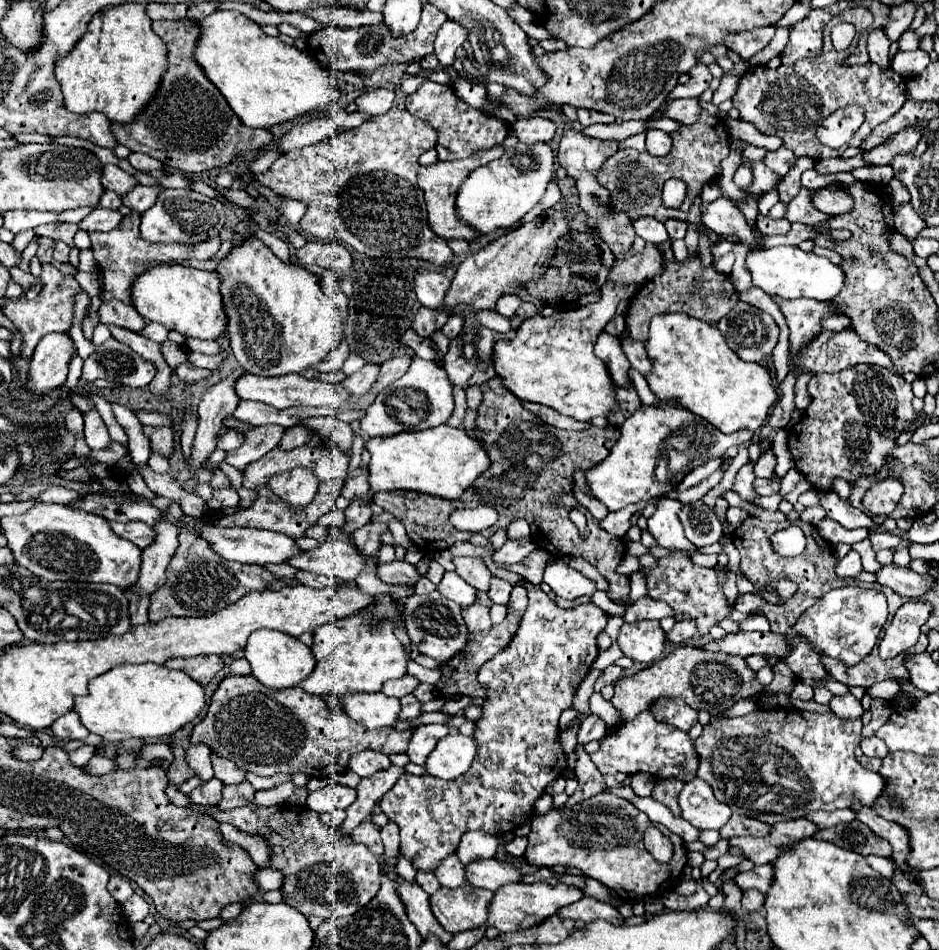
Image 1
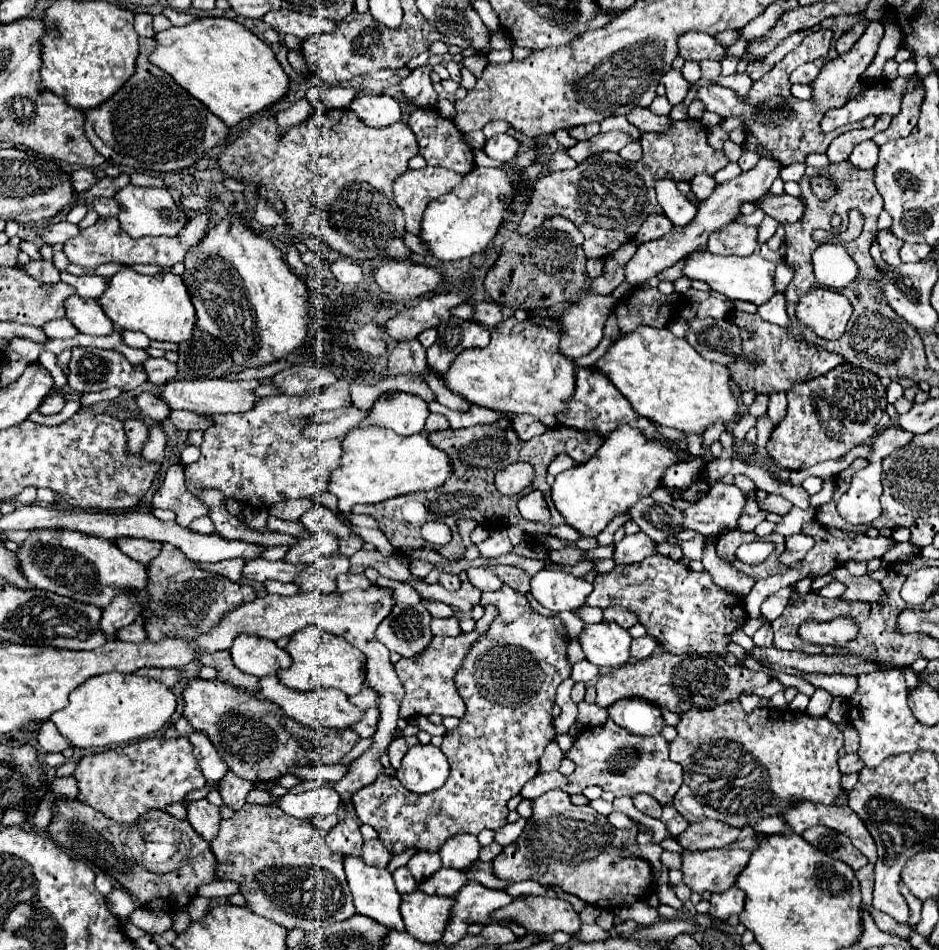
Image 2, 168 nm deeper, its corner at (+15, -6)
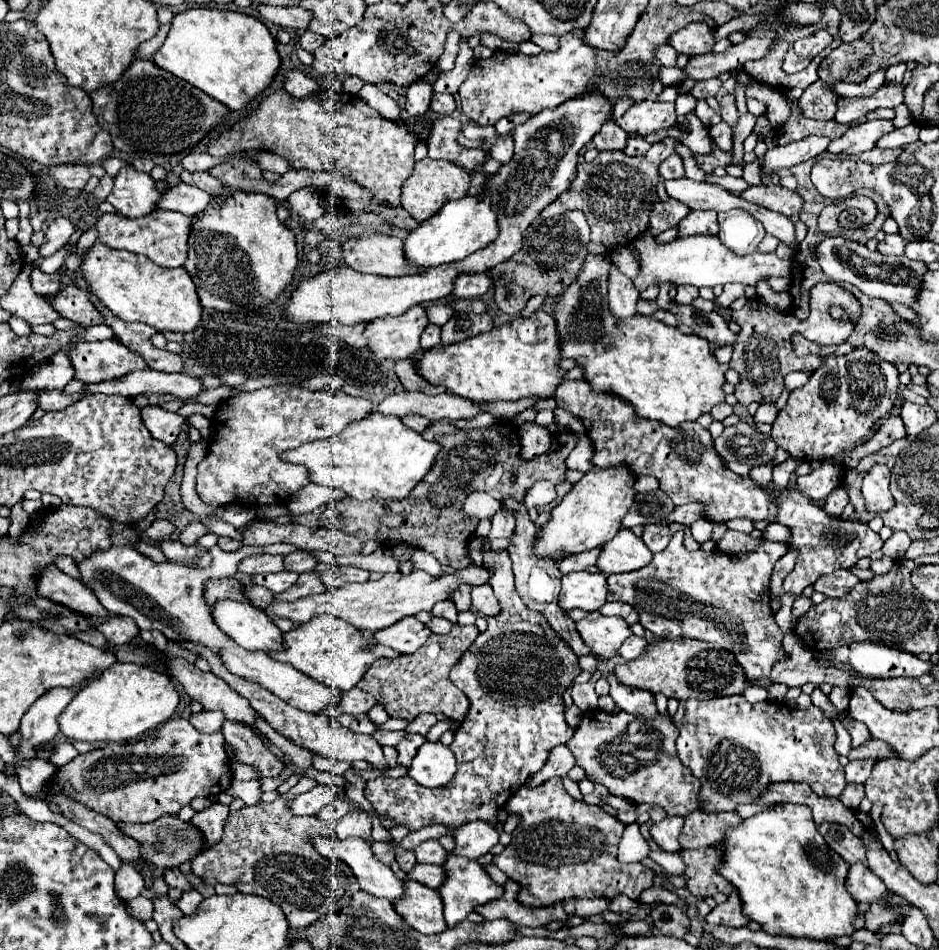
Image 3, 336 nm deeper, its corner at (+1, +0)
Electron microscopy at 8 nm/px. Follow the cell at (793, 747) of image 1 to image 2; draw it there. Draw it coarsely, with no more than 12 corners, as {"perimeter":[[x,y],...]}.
{"perimeter":[[681,713],[675,809],[741,829],[841,795],[827,717]]}

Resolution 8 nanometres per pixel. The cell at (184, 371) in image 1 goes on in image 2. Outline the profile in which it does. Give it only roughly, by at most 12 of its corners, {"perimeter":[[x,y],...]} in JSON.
{"perimeter":[[145,359],[143,369],[155,385],[175,379],[177,365],[163,359]]}

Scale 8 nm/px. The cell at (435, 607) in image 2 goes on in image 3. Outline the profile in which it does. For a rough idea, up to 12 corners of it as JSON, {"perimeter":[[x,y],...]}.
{"perimeter":[[449,599],[433,607],[433,615],[457,623],[455,603]]}

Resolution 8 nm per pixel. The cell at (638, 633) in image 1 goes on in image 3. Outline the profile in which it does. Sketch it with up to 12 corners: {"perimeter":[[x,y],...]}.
{"perimeter":[[599,611],[577,621],[587,647],[615,657],[631,629],[623,617]]}

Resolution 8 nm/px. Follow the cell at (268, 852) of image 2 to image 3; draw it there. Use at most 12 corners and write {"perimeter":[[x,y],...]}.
{"perimeter":[[271,803],[229,813],[191,861],[201,879],[273,901],[299,931],[361,889],[313,837],[333,825]]}

